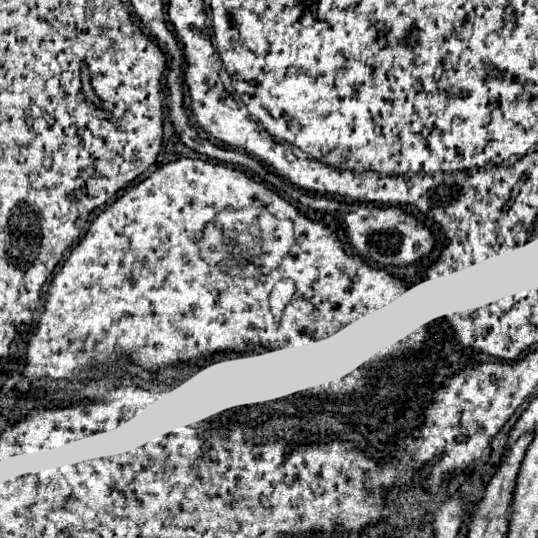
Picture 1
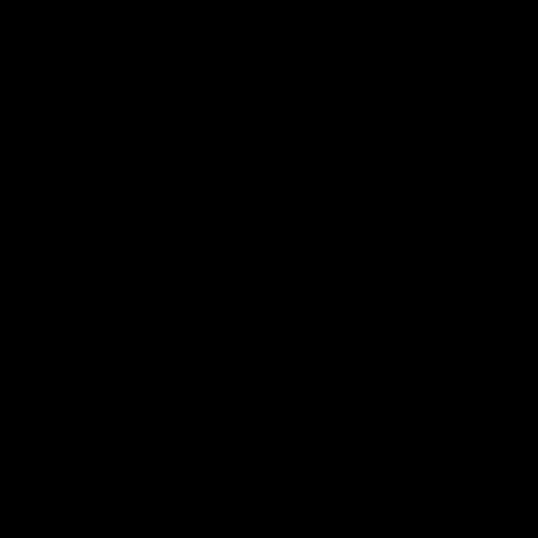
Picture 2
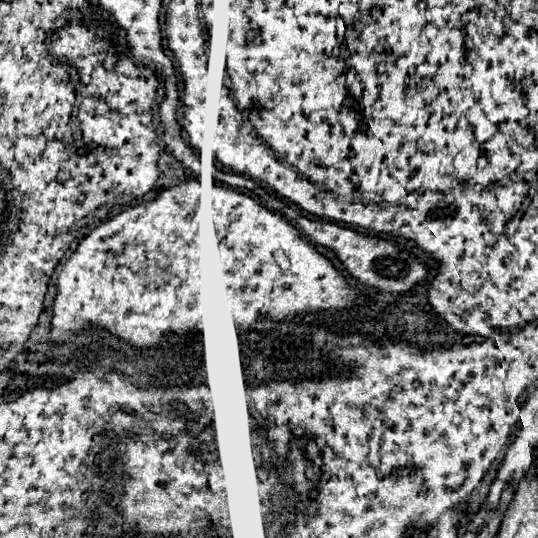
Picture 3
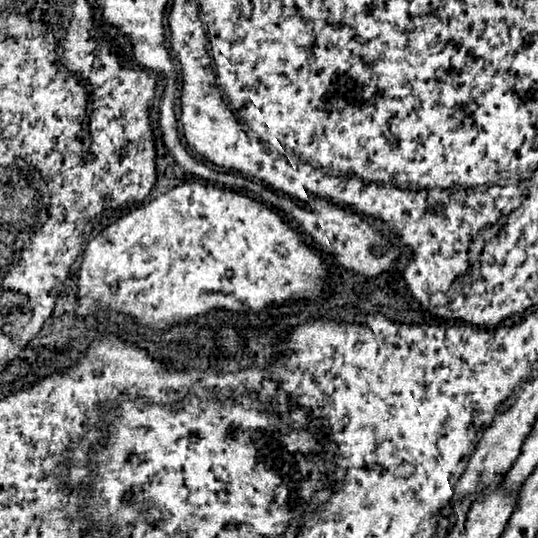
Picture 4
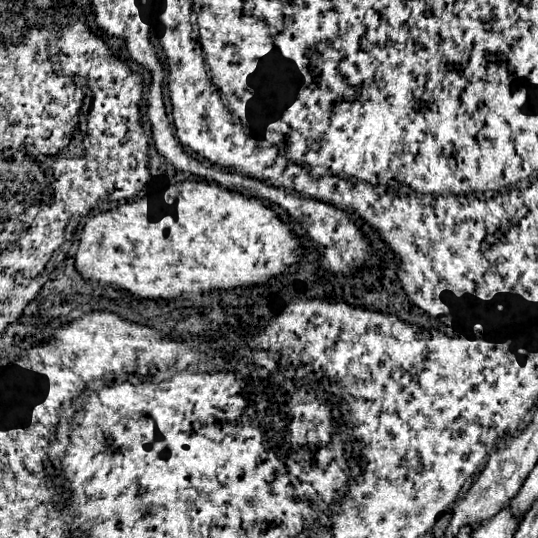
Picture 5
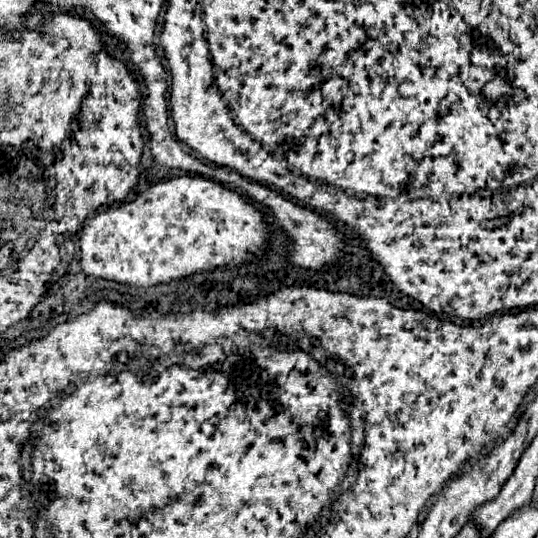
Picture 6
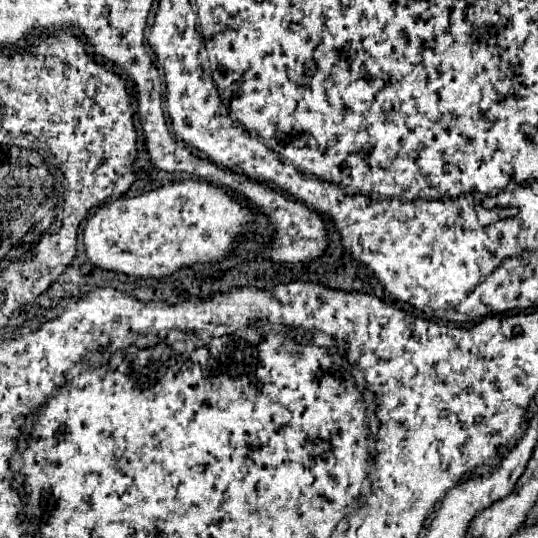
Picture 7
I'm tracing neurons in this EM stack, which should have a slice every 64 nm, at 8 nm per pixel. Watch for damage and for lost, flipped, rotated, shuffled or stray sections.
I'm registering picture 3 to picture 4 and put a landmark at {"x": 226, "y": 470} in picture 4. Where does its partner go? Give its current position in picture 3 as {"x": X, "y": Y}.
{"x": 208, "y": 468}

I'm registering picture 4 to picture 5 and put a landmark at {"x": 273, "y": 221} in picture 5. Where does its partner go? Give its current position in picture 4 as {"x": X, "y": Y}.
{"x": 277, "y": 229}

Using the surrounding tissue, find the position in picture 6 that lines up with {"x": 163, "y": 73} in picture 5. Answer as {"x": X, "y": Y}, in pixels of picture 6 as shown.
{"x": 170, "y": 78}

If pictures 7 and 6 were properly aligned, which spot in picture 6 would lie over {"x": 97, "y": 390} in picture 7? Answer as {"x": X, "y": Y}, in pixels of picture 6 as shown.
{"x": 94, "y": 388}

